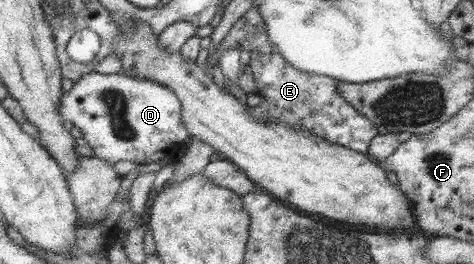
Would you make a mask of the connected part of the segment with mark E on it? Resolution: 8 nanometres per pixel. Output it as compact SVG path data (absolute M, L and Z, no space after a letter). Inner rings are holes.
M251 51L248 64L258 87L257 95L265 99L250 110L250 116L270 122L284 121L291 127L305 129L315 137L367 155L372 140L378 135L376 126L340 96L336 89L339 81L295 69L279 53Z

